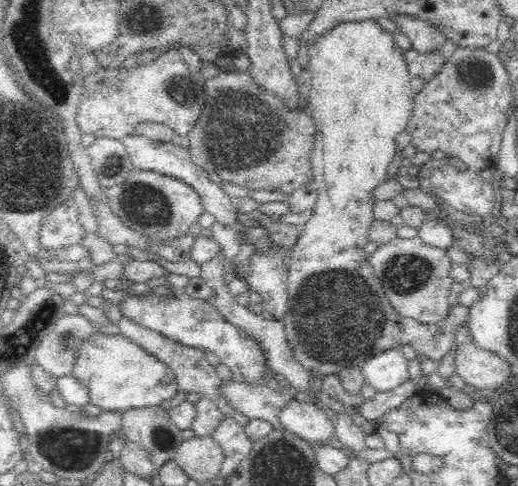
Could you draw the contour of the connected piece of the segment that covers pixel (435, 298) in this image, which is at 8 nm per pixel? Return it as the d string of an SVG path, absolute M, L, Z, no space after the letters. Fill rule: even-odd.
M397 235L388 243L378 246L373 254L371 254L369 262L373 267L374 274L377 275L381 283L387 300L403 318L415 319L423 324L437 324L446 317L449 312L447 301L452 285L449 276L451 271L451 259L448 257L446 250L424 243L418 236L407 239L400 238L400 236Z

